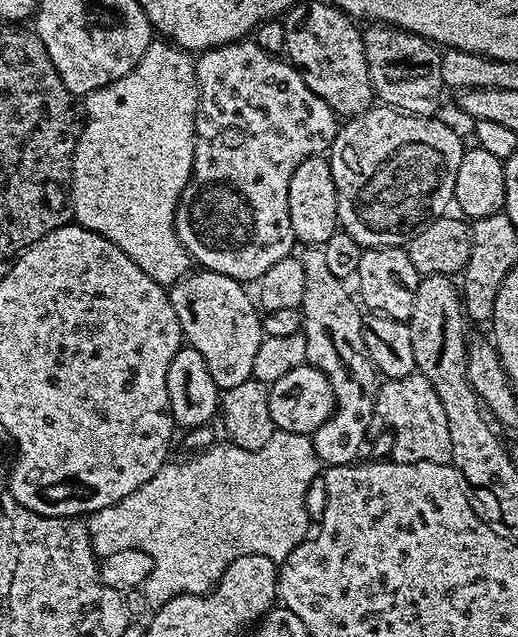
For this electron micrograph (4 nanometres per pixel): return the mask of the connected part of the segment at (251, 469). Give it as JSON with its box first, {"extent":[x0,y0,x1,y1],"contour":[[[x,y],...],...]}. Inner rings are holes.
{"extent":[86,430,320,610],"contour":[[[276,430],[260,450],[240,450],[229,442],[215,442],[195,456],[198,457],[187,464],[171,459],[140,490],[132,490],[128,498],[120,498],[120,502],[104,506],[104,510],[91,512],[86,520],[95,556],[117,554],[119,550],[144,550],[152,558],[154,569],[141,590],[154,610],[177,596],[211,592],[236,558],[263,556],[275,562],[284,561],[312,532],[306,499],[310,487],[319,479],[320,461],[310,436]]]}

